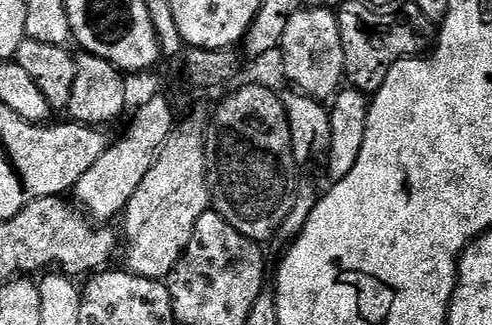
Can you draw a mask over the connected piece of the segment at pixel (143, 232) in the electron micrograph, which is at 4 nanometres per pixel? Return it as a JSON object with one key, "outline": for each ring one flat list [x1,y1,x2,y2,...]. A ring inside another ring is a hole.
{"outline":[[198,111,191,119,186,119,175,126,174,132,164,141,152,169,140,181,140,189,132,193,126,210,121,216,121,234,124,236,124,251,126,247,125,270,133,275,165,281,169,279,172,269,180,261,180,257,188,249,188,241,192,241,192,233,196,221,204,212,211,210,210,182,206,176,206,128,208,126,207,112]]}

